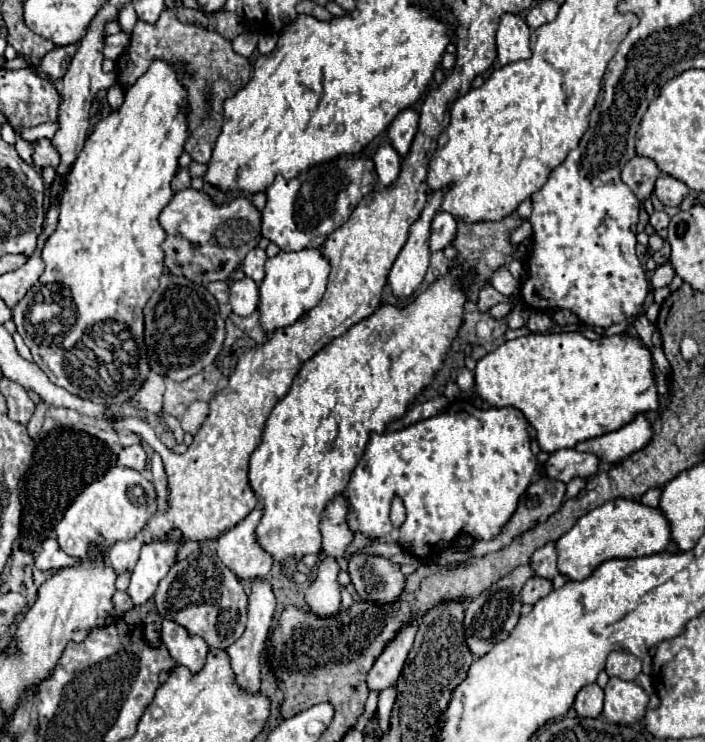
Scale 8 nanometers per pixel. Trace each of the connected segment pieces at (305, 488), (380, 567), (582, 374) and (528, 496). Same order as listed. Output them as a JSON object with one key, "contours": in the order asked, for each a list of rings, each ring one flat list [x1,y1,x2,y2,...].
{"contours":[[[459,269,455,271,447,271,445,275,441,275,433,285,427,287,425,293,421,293,415,301,407,303,405,307,395,307,395,305,381,305,371,317,363,319,361,323,353,325,345,335,333,339,323,351,319,351,313,359,305,361,299,375,295,377,289,393,275,405,275,409,271,411,269,419,267,419,267,425,265,425,265,433,263,433,263,441,261,445,253,451,251,455,251,461,249,461,249,483,251,483,251,489,255,493,255,497,259,499,261,507,263,507,263,517,261,517,261,523,257,527,257,543,263,547,263,551,267,551,271,555,271,559,275,563,279,563,283,567,283,571,289,569,289,559,303,559,305,555,309,553,321,553,321,531,319,531,319,523,321,523,321,517,323,517,323,511,325,507,345,491,347,483,349,483,349,477,351,477,351,471,357,467,359,459,363,457,363,451,369,443,369,437,371,433,383,433,385,431,385,425,391,421,391,419,399,419,405,415,409,403,417,397,417,393,429,385,435,377,435,373,439,371,441,363,443,363,443,357,447,353,447,349,451,347,451,341,463,321,463,305,467,301,467,291,463,291,459,287,459,281,457,277,461,275]],[[361,553,349,559,349,575,361,599,373,599,377,603,391,603,401,593,405,579,389,559,365,557]],[[531,333,505,341,495,351,477,361,475,367,475,393,493,407,515,407,537,431,537,443,541,451,555,453,557,449,573,449,577,443,617,431,627,425,637,413,647,413,659,407,655,379,651,375,653,359,641,339,629,339,623,335,605,337,601,341,589,341,581,333]],[[537,479,537,481,533,481,533,483,527,487,527,493,521,497,517,511,513,513,513,517,509,519,509,523,505,525,505,529,501,531,501,535,497,535,493,541,477,541,477,543,473,543,471,549,467,549,467,551,443,551,443,553,437,557,437,563,439,563,439,565,455,565,455,563,463,563,463,561,467,561,467,559,471,559,471,557,483,557,483,555,487,555,487,553,491,553,491,551,499,551,501,547,509,545,517,535,529,531,529,529,535,527,537,523,545,523,555,511,559,511,559,507,563,505,563,499,565,499,565,491,567,491,567,487,565,487,565,483,561,483,561,481,553,481,553,479]]]}

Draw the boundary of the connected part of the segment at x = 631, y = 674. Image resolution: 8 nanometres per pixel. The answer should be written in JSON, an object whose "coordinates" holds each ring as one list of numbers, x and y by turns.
{"coordinates":[[613,651,607,657,605,671,611,677,621,677,625,681,635,681,635,677,641,673,641,661,631,653]]}

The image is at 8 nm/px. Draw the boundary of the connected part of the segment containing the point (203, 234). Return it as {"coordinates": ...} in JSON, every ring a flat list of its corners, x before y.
{"coordinates":[[195,189,177,191,161,211,159,223,167,233,161,247,165,251,165,267,169,273,183,275,201,285,227,281,245,255,257,247,261,237,261,215,249,199,239,197,229,205,215,207,207,195]]}

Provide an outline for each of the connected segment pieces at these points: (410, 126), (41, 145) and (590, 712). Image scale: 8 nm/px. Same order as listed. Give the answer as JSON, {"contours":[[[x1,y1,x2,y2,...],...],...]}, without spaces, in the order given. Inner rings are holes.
{"contours":[[[403,109,387,129,387,137,399,155,407,155,417,131,419,115,413,109]],[[41,139,33,145,35,145,35,153,33,153,35,167,39,167,39,169,43,169,43,167,57,169,59,167,59,153,55,151,55,147,49,139]],[[597,683,583,687,577,693,573,707,579,717,599,717,603,711,603,689]]]}

